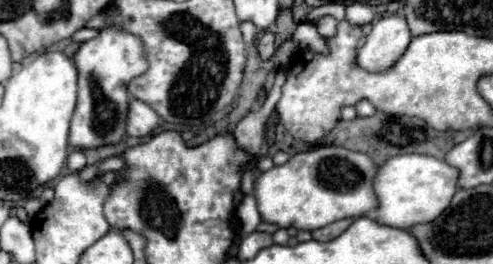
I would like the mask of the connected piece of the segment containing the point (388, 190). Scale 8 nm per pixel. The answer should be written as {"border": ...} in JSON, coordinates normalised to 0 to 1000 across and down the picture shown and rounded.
{"border":[[[836,580],[787,602],[771,633],[771,663],[763,663],[763,739],[771,769],[763,837],[791,860],[832,867],[840,852],[888,830],[913,784],[921,731],[933,716],[929,663],[933,648],[925,648],[925,633],[868,587]]]}

